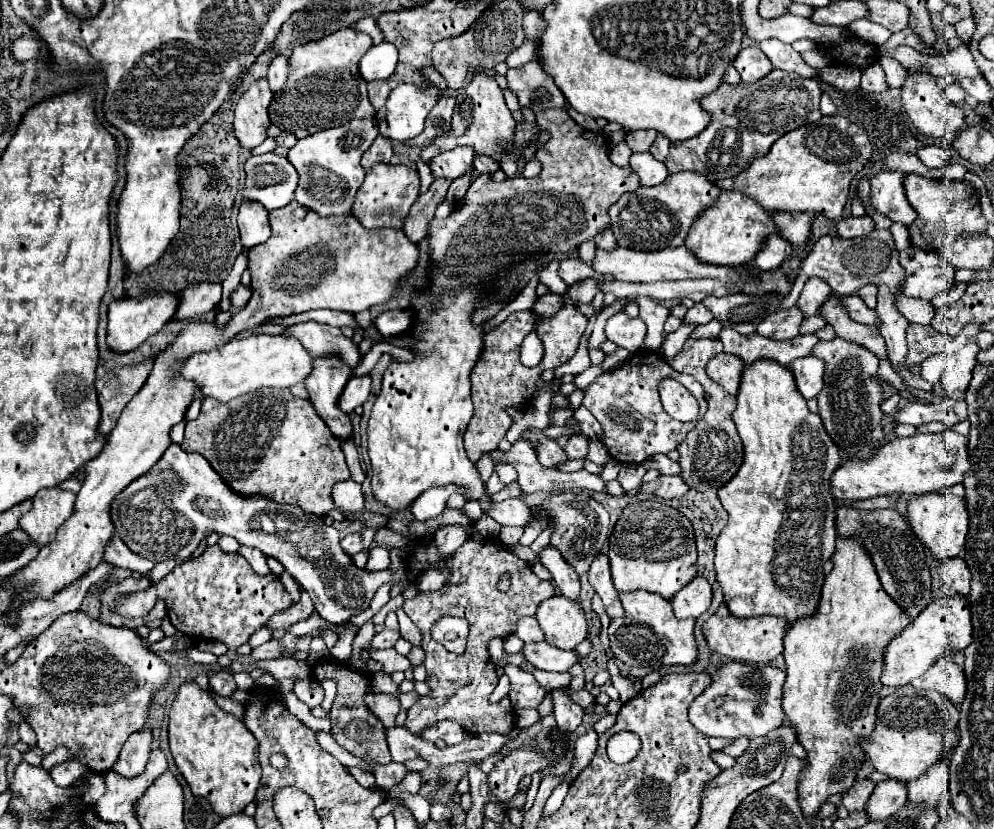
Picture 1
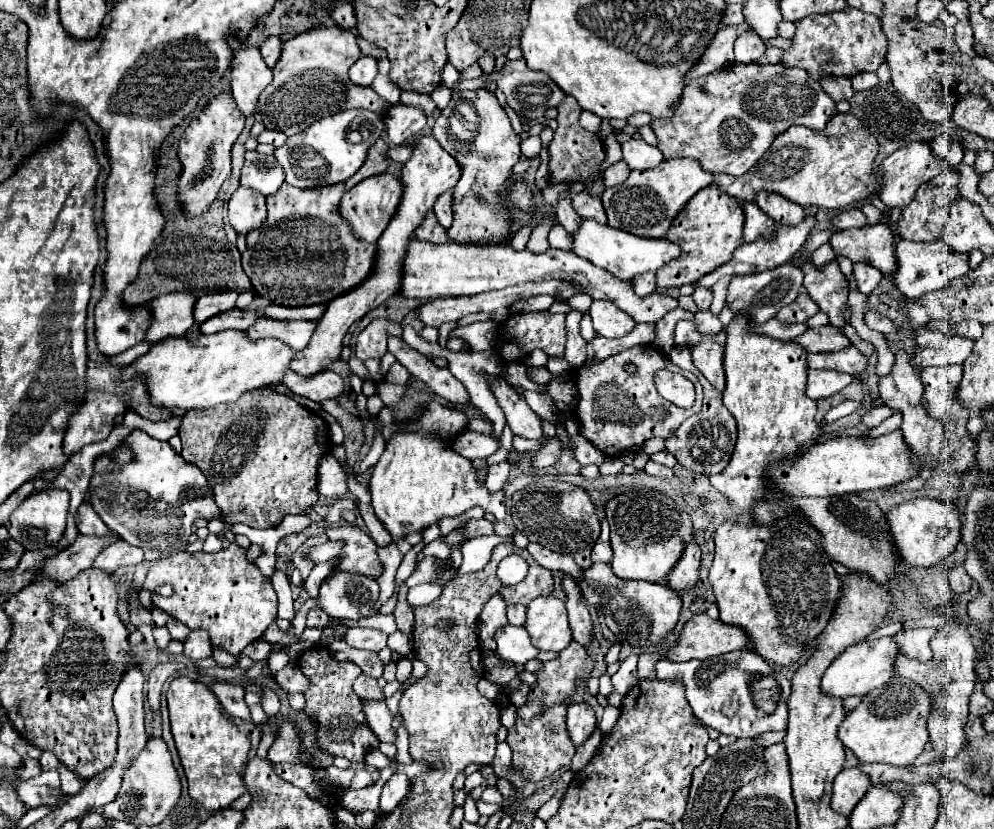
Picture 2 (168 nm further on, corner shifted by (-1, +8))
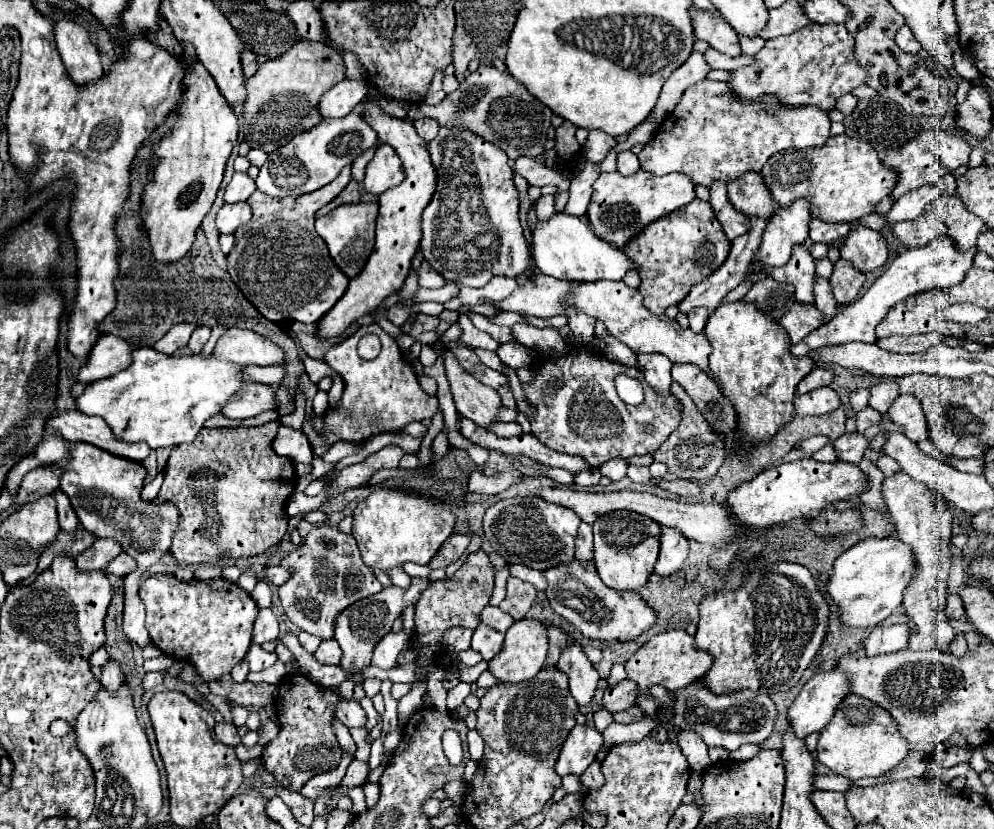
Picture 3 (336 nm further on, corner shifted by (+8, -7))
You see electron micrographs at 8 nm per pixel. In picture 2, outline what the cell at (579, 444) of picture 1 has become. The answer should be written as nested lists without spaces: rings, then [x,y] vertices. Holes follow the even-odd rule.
[[[552,437],[546,441],[546,445],[542,445],[542,449],[532,453],[532,465],[534,469],[542,469],[548,465],[554,465],[558,461],[562,453],[562,441],[558,437]]]

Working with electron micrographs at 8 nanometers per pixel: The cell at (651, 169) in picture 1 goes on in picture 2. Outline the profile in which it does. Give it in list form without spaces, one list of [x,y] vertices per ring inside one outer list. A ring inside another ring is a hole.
[[[634,137],[626,143],[622,143],[622,153],[624,153],[624,161],[630,165],[630,169],[640,169],[640,171],[654,169],[664,161],[658,147],[648,145],[644,139],[634,139]]]

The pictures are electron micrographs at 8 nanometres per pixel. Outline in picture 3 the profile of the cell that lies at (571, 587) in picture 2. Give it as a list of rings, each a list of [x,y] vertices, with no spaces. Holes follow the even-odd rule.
[[[575,642],[567,650],[563,650],[557,668],[561,668],[569,676],[569,690],[571,690],[571,696],[575,698],[577,706],[579,708],[589,706],[591,698],[595,696],[595,690],[597,690],[599,674],[593,668],[593,664],[589,662],[589,658],[583,654],[579,642]]]

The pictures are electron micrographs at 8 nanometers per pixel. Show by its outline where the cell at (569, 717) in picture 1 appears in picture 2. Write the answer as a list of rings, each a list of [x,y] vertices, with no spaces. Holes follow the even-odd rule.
[[[572,703],[572,705],[568,705],[566,725],[568,725],[570,739],[572,739],[574,745],[578,747],[578,745],[580,745],[582,741],[586,741],[586,739],[590,737],[590,733],[596,729],[594,709],[592,709],[588,703]]]

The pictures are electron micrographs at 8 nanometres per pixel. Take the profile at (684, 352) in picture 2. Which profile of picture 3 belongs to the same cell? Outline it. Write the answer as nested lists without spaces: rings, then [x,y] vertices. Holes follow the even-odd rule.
[[[675,382],[671,384],[671,392],[677,398],[677,402],[681,404],[681,424],[677,426],[677,430],[661,444],[661,448],[657,448],[657,452],[653,452],[653,460],[657,462],[665,462],[669,472],[675,474],[677,478],[685,478],[685,480],[707,480],[711,476],[717,474],[717,470],[721,468],[723,460],[725,460],[725,444],[723,440],[709,428],[707,420],[701,416],[701,412],[697,410],[697,406],[693,404],[693,400],[685,394],[685,390],[681,386],[677,386]]]

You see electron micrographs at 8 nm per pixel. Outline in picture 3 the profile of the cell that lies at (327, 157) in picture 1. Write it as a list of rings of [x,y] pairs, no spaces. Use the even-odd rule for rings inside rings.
[[[351,112],[345,118],[323,120],[315,128],[309,128],[309,132],[293,136],[293,140],[289,140],[285,146],[269,154],[267,162],[259,168],[259,176],[255,180],[257,190],[275,198],[315,192],[325,184],[333,182],[343,166],[351,164],[363,150],[371,148],[375,142],[377,134],[371,130],[371,126],[365,124],[365,120],[357,112]]]

